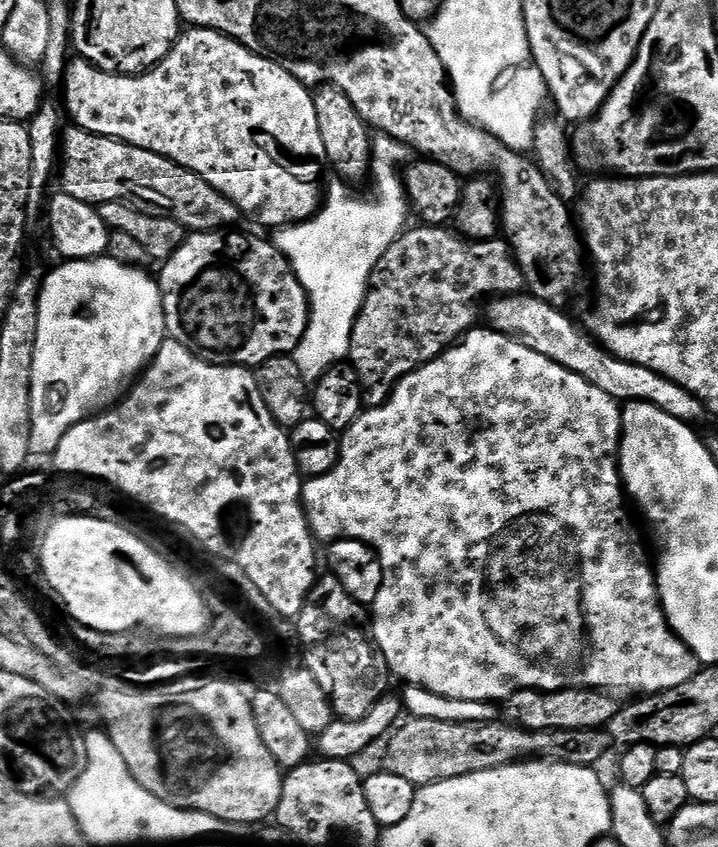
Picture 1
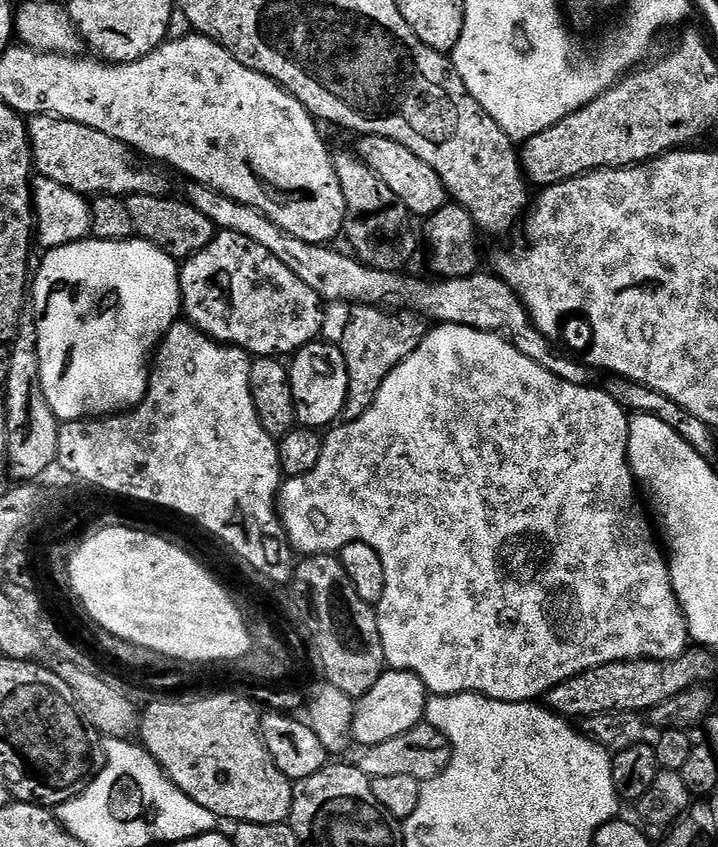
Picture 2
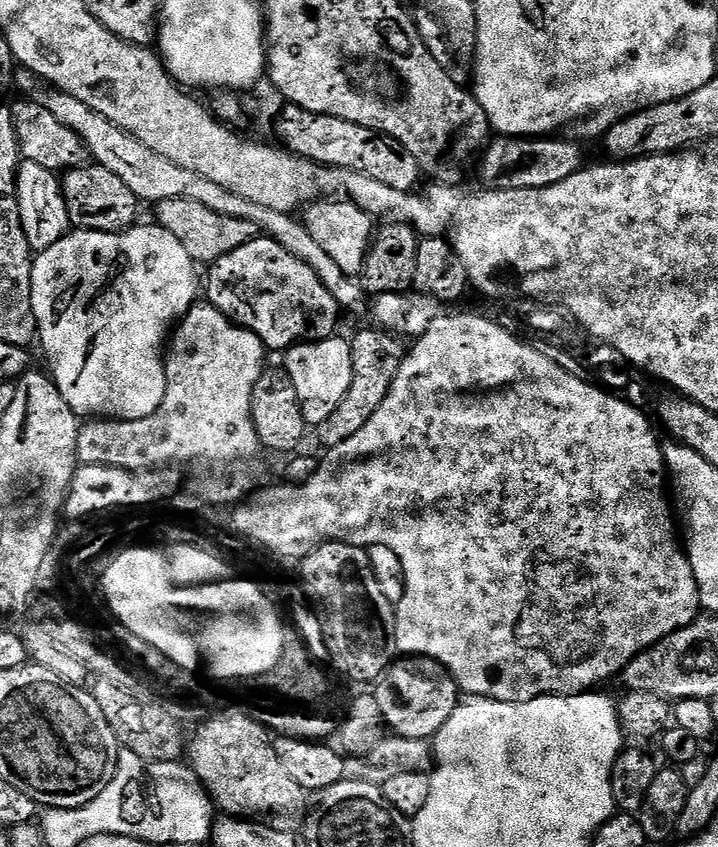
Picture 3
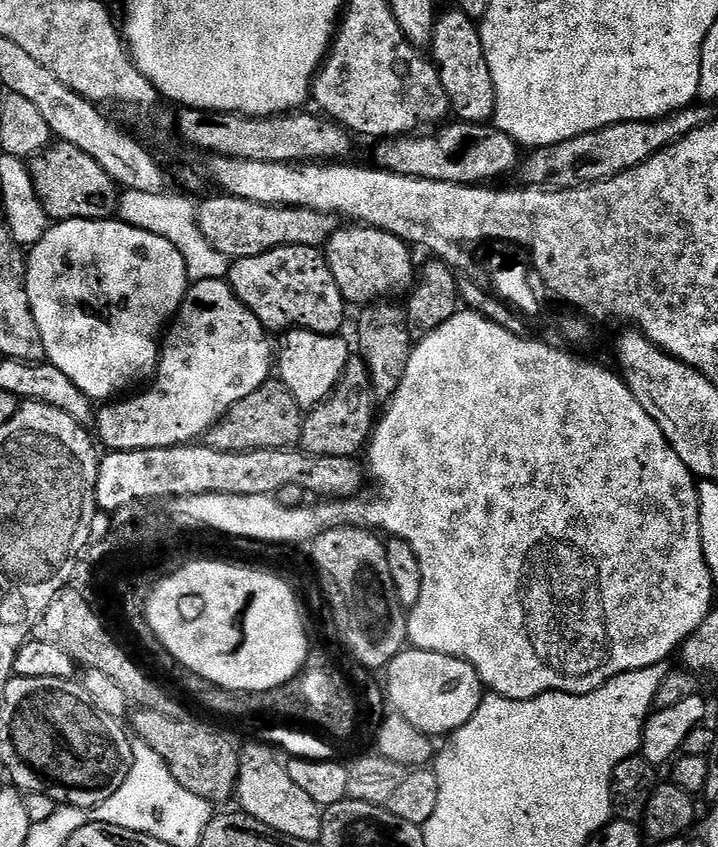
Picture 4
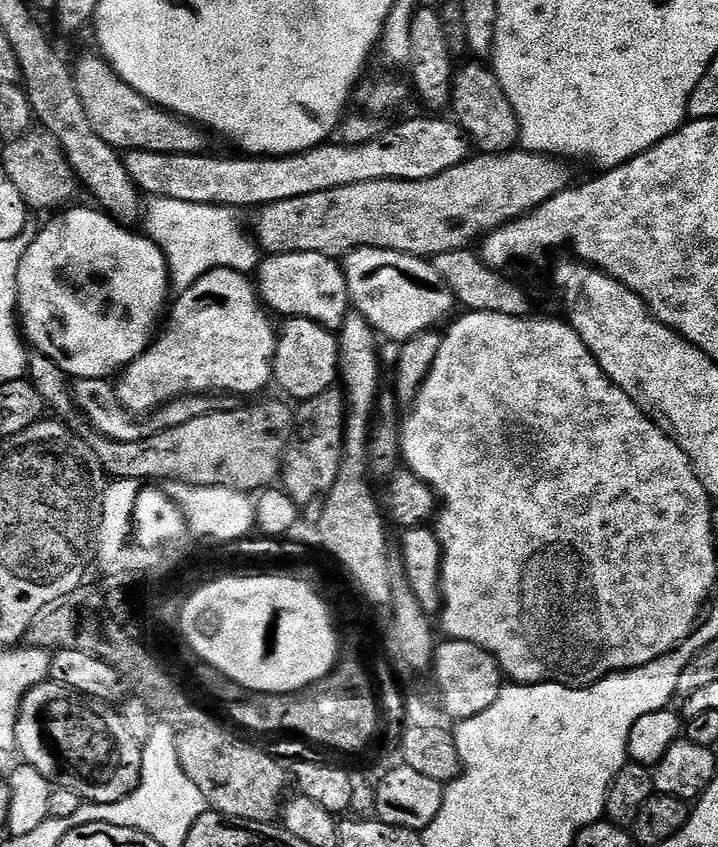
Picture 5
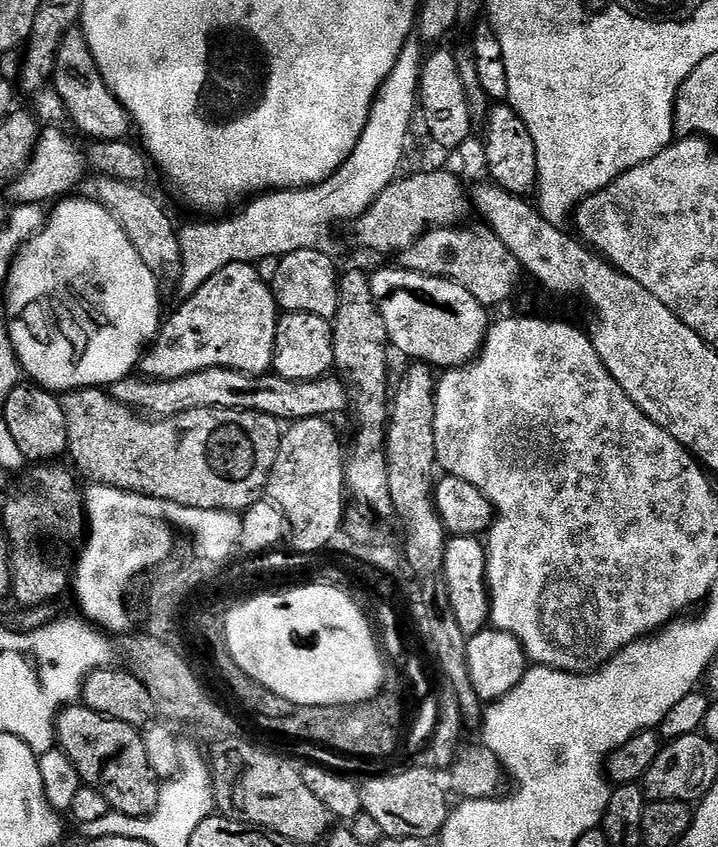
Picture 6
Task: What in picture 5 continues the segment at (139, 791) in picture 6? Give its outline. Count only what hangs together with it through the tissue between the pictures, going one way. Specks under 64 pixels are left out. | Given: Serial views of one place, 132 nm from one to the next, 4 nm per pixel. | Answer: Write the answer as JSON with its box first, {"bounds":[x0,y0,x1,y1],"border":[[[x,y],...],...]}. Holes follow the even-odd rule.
{"bounds":[15,682,142,804],"border":[[[45,682],[34,686],[24,695],[24,701],[20,704],[20,713],[18,714],[18,722],[16,723],[15,751],[17,753],[20,752],[19,759],[23,763],[34,766],[34,770],[38,770],[38,774],[45,776],[57,788],[74,790],[74,794],[78,794],[85,801],[94,804],[113,804],[114,802],[118,802],[122,798],[129,796],[140,785],[140,779],[142,778],[142,751],[132,749],[132,747],[137,747],[138,741],[134,738],[134,734],[130,734],[130,730],[126,730],[126,722],[124,721],[123,715],[117,709],[115,712],[112,708],[115,707],[109,706],[103,700],[92,700],[89,696],[78,694],[74,689],[67,688],[61,684]]]}

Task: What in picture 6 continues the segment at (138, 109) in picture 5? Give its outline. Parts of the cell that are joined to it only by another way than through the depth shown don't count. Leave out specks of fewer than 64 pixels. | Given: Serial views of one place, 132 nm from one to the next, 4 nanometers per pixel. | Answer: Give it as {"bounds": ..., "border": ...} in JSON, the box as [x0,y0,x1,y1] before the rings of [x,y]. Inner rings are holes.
{"bounds":[50,30,133,142],"border":[[[73,30],[62,38],[50,82],[66,106],[71,127],[76,127],[81,137],[89,136],[92,142],[107,142],[123,140],[129,135],[127,132],[133,127],[132,119],[106,86],[83,31]]]}

